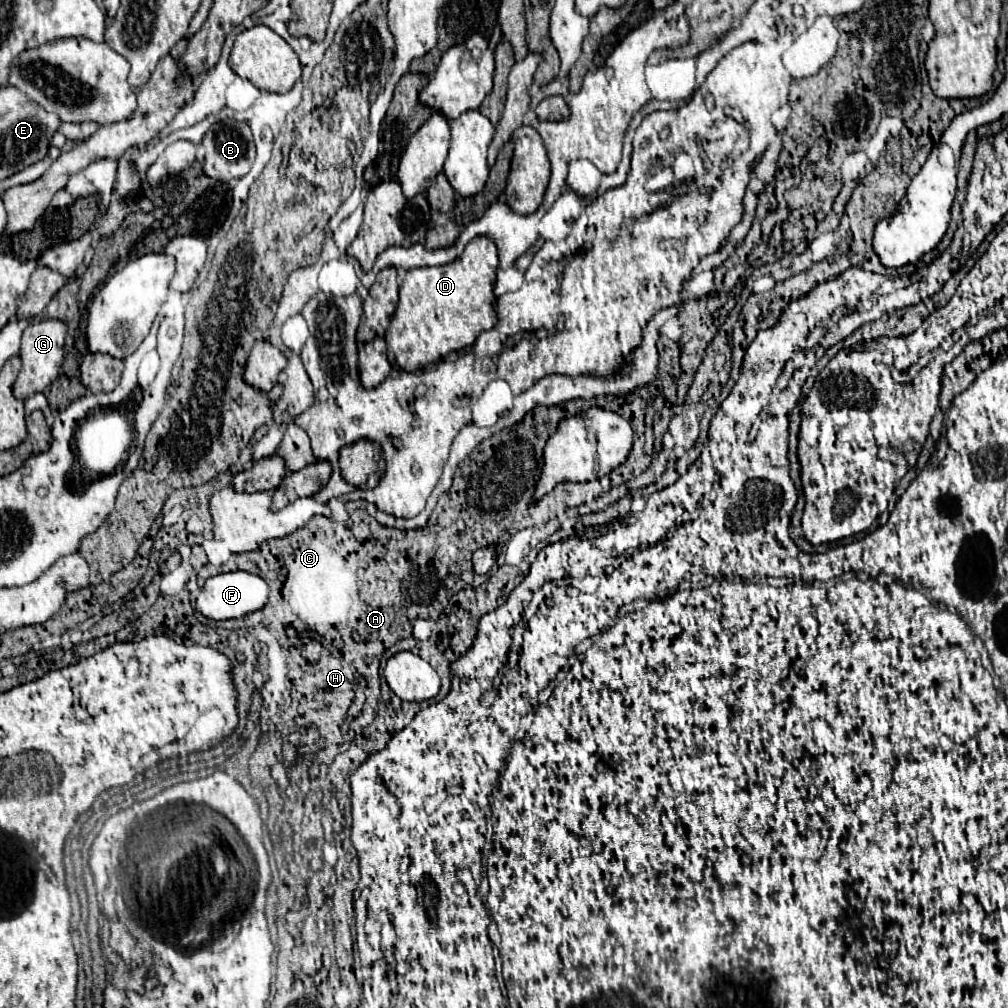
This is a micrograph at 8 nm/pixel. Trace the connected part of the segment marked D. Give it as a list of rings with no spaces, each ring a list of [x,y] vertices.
[[[476,236],[454,262],[424,266],[406,272],[400,286],[400,302],[386,330],[388,360],[392,366],[416,372],[430,362],[444,360],[450,352],[472,346],[480,332],[490,330],[496,316],[494,282],[498,250],[488,236]]]

